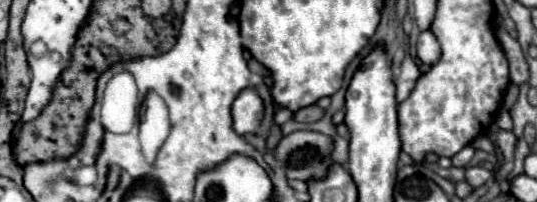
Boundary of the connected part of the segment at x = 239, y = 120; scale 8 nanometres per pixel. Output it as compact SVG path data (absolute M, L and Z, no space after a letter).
M245 88L235 98L231 106L231 116L233 116L233 130L241 136L255 132L259 128L259 122L263 116L263 102L253 88Z

